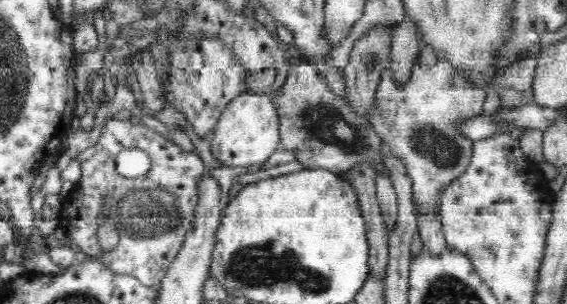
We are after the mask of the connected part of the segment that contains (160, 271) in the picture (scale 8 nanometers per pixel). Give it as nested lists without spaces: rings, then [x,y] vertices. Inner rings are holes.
[[[111,118],[103,123],[99,131],[99,139],[95,139],[95,146],[88,147],[76,158],[81,166],[81,179],[75,185],[73,193],[63,199],[64,221],[68,222],[67,232],[71,234],[73,246],[88,257],[101,260],[117,274],[132,275],[147,287],[159,287],[167,268],[179,253],[183,245],[186,233],[192,228],[195,219],[195,211],[198,205],[199,179],[205,175],[206,169],[203,160],[196,151],[189,153],[178,147],[171,141],[151,130],[143,122],[133,125],[130,121],[121,121]],[[123,149],[142,149],[151,158],[151,167],[143,176],[127,178],[121,176],[116,170],[115,159]],[[109,216],[113,222],[117,221],[117,230],[121,234],[119,245],[111,251],[103,251],[97,235],[97,222],[99,218]]]

